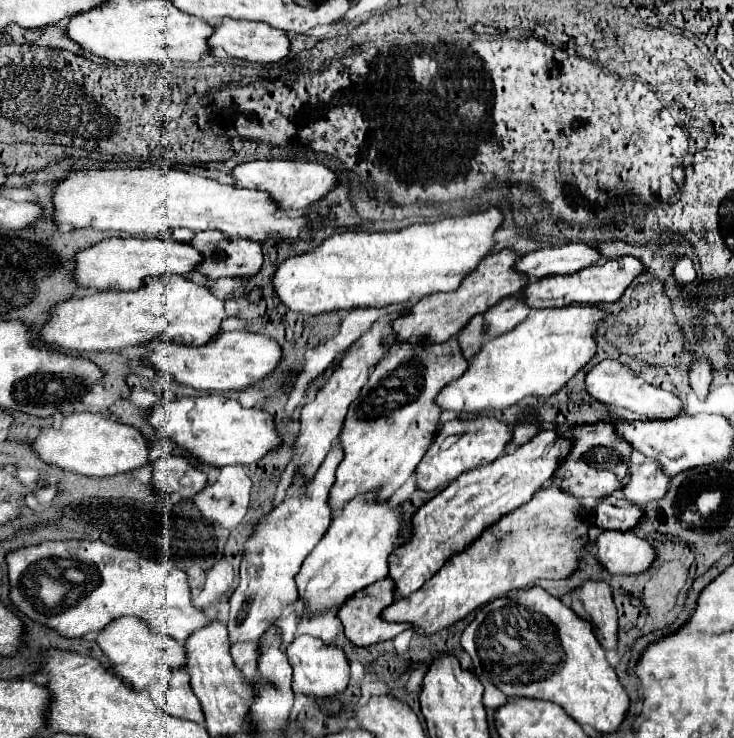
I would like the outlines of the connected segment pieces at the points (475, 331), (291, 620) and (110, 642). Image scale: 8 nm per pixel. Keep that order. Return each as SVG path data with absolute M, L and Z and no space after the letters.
M477 314L475 318L471 318L471 322L457 334L459 336L459 344L463 348L463 356L467 360L475 358L475 354L479 354L479 346L483 346L485 338L483 338L483 316Z
M293 612L293 614L289 614L289 616L285 616L285 618L279 618L279 620L275 622L275 626L279 626L279 632L281 632L283 650L293 642L295 630L297 630L297 624L299 624L301 616L303 616L301 612Z
M125 616L113 620L99 634L99 646L109 656L113 672L119 674L125 682L129 682L135 690L143 690L149 684L159 682L161 676L167 676L175 670L187 670L187 654L185 646L167 634L159 634L151 630L145 622L133 616Z

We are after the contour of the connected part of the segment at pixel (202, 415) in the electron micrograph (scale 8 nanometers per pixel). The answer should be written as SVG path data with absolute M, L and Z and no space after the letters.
M221 394L179 398L157 404L149 412L149 422L161 436L171 438L191 456L213 466L255 464L269 452L283 446L283 440L275 430L275 416L257 408L245 410L237 400L225 398Z

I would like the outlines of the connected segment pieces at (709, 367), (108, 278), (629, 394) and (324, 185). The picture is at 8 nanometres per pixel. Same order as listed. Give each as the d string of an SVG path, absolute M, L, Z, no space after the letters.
M695 358L689 368L689 386L699 400L705 400L713 382L713 364L705 358Z
M167 236L167 238L107 238L91 248L77 252L75 260L77 260L75 280L85 288L93 288L93 290L139 290L147 276L153 276L153 278L167 278L171 274L187 276L189 272L197 270L201 256L191 244L175 242L173 238Z
M603 360L599 362L585 378L587 384L587 392L605 402L611 408L621 408L621 410L629 410L641 416L641 420L667 420L667 418L675 418L679 414L685 414L683 402L679 396L665 392L661 388L655 388L651 384L647 384L643 378L635 376L631 368L627 368L625 364L621 364L619 360Z
M257 160L241 164L233 170L233 186L237 188L251 188L251 190L267 190L273 200L283 210L299 210L303 212L313 202L319 202L325 194L337 188L337 176L333 170L319 162L307 160Z

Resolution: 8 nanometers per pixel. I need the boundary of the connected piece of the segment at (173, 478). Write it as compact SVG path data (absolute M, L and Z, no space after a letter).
M181 454L161 456L155 462L153 478L159 490L163 490L165 494L179 492L183 500L189 500L207 484L207 476L197 466L193 466L187 456Z

